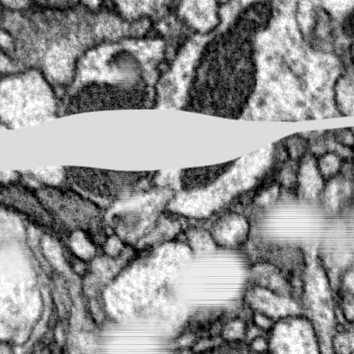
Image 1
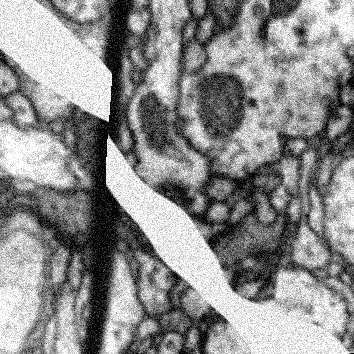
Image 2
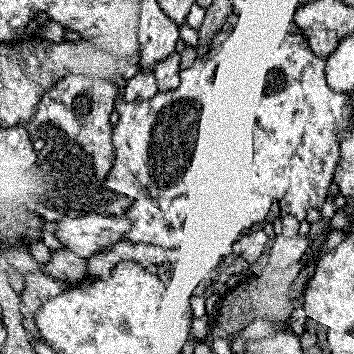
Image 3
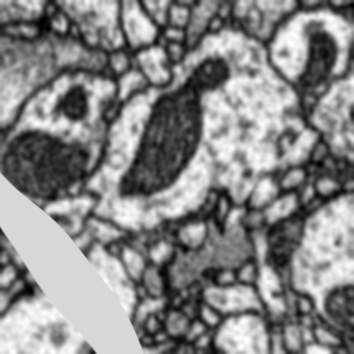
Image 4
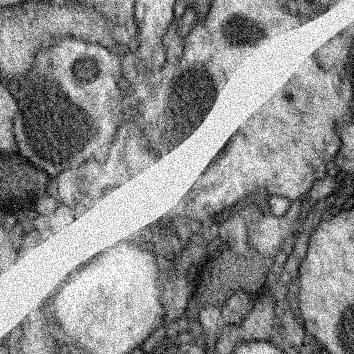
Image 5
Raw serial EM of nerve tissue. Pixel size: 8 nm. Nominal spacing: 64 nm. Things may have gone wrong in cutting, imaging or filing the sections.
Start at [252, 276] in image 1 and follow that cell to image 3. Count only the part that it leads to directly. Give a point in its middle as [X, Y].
[201, 327]

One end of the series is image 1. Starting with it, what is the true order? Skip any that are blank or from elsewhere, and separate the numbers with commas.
1, 4, 3, 5, 2

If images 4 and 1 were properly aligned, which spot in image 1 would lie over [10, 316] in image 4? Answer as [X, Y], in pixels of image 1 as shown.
[123, 279]

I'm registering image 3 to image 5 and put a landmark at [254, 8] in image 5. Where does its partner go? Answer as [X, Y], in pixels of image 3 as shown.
[291, 57]

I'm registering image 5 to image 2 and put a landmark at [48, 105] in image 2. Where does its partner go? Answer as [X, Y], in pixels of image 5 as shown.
[8, 55]

